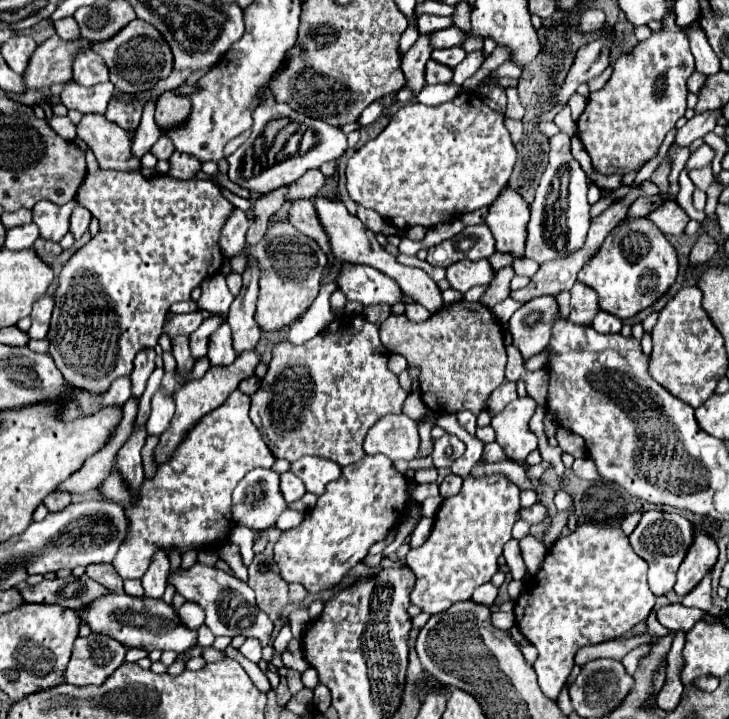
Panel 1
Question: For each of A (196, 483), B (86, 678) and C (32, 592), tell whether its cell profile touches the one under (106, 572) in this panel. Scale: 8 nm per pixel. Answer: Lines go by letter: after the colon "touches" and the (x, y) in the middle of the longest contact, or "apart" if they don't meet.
A: touches (116, 571)
B: apart
C: touches (97, 582)

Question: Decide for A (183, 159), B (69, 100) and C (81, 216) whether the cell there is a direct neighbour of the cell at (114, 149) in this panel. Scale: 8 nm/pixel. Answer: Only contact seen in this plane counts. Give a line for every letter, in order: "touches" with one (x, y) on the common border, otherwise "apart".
A: apart
B: touches (93, 114)
C: apart

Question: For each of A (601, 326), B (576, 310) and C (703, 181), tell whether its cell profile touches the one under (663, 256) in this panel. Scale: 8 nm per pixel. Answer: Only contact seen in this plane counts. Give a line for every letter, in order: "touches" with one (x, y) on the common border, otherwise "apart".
A: touches (611, 314)
B: touches (591, 289)
C: apart

